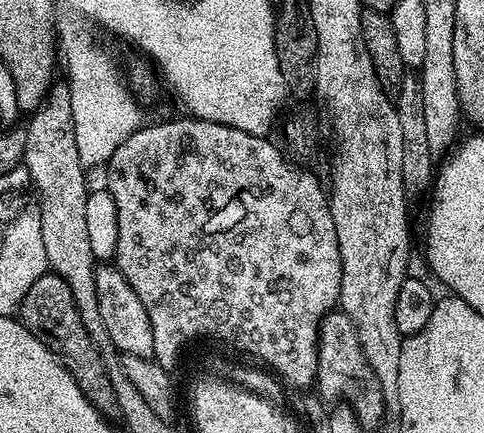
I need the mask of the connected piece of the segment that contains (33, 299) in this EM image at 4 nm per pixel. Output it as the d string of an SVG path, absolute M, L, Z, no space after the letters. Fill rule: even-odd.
M48 273L37 277L37 281L33 281L33 285L29 285L29 291L25 293L25 297L19 302L17 318L25 329L29 329L29 333L33 333L33 337L37 337L37 341L41 341L58 357L60 363L73 377L73 381L77 381L81 393L85 393L87 400L99 410L100 415L111 417L111 414L114 416L118 412L117 397L113 393L113 385L107 376L107 363L105 362L104 354L91 339L90 333L85 329L85 325L77 313L77 305L73 301L73 293L69 293L69 285L65 285L65 281L61 276Z

